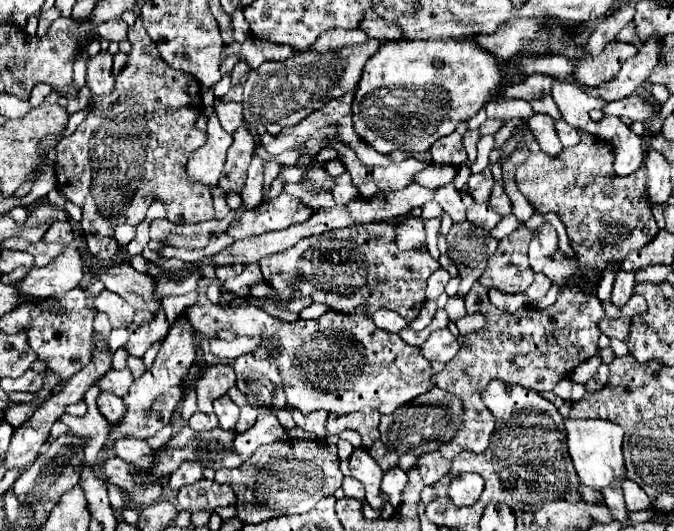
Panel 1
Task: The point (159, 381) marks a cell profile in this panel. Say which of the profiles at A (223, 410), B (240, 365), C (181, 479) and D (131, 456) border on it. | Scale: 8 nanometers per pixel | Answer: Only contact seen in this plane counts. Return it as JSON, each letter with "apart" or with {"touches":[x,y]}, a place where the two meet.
{"A":"apart","B":"apart","C":"apart","D":{"touches":[127,436]}}

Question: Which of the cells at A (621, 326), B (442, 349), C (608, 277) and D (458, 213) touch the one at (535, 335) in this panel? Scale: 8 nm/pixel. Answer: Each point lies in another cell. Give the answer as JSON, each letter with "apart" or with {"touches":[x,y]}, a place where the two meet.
{"A":{"touches":[598,324]},"B":{"touches":[458,350]},"C":{"touches":[597,296]},"D":"apart"}

